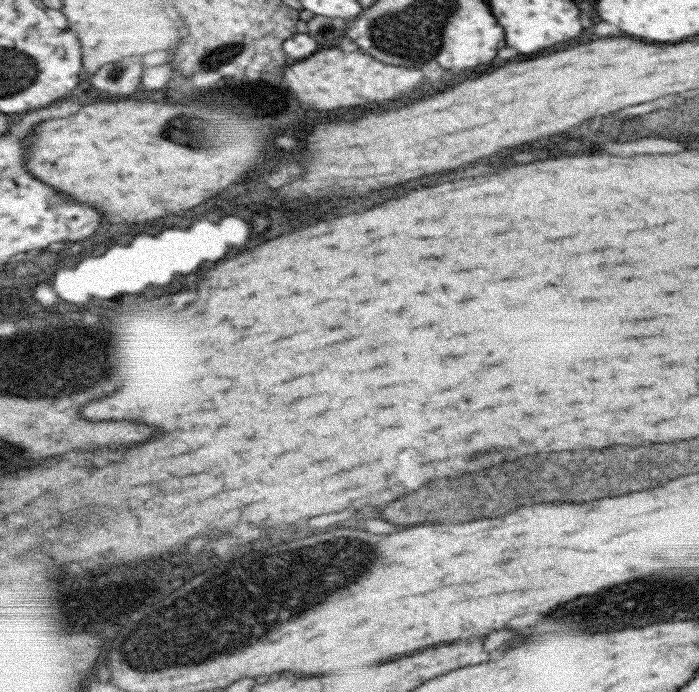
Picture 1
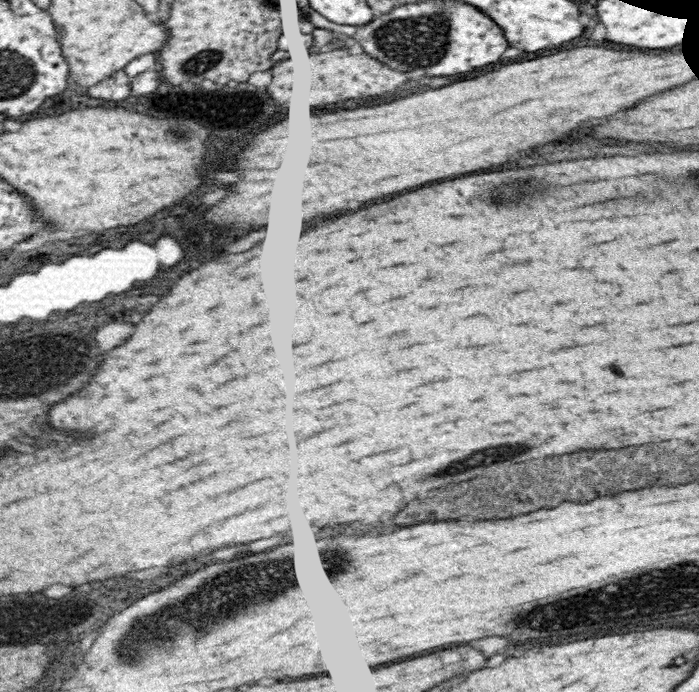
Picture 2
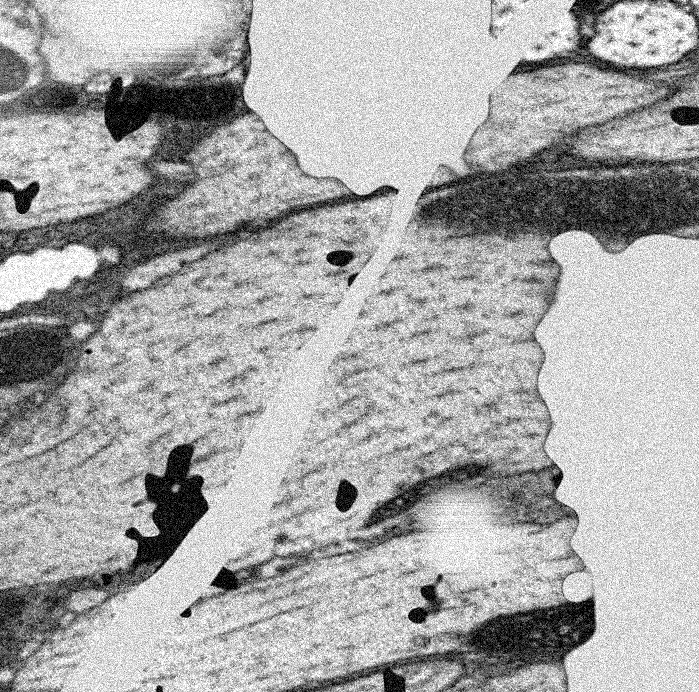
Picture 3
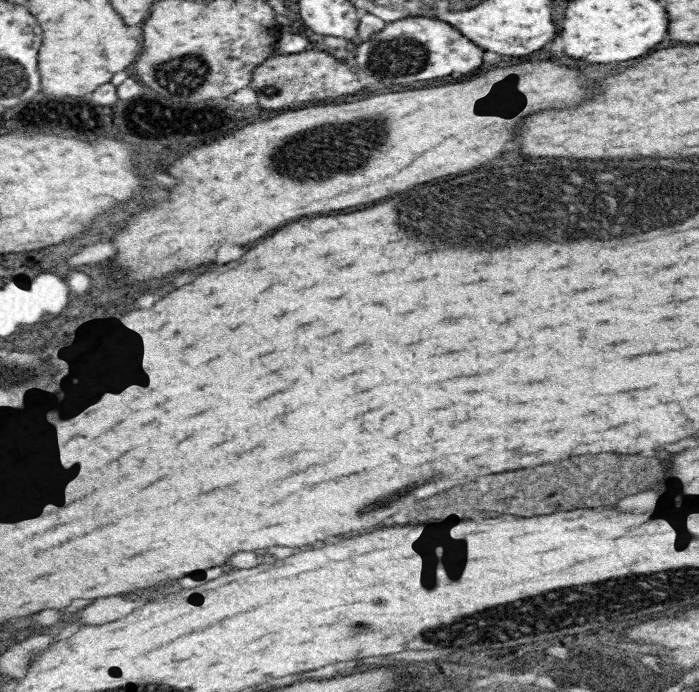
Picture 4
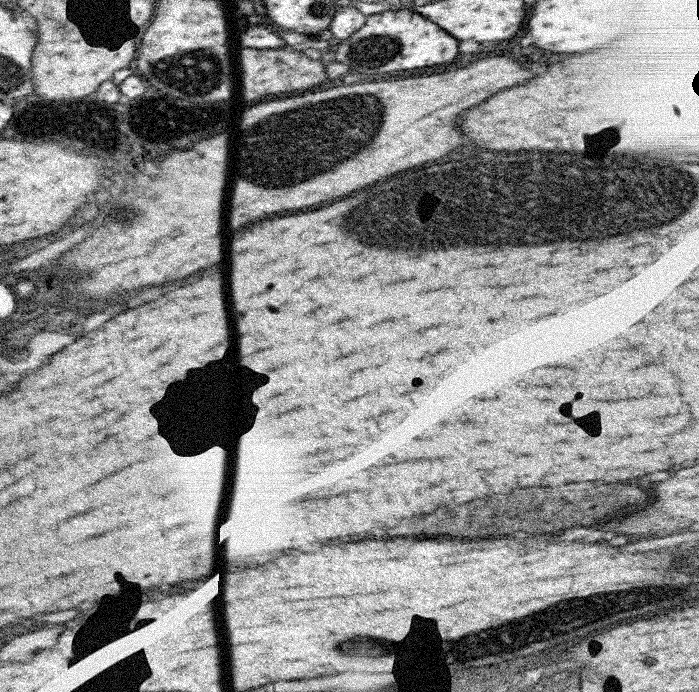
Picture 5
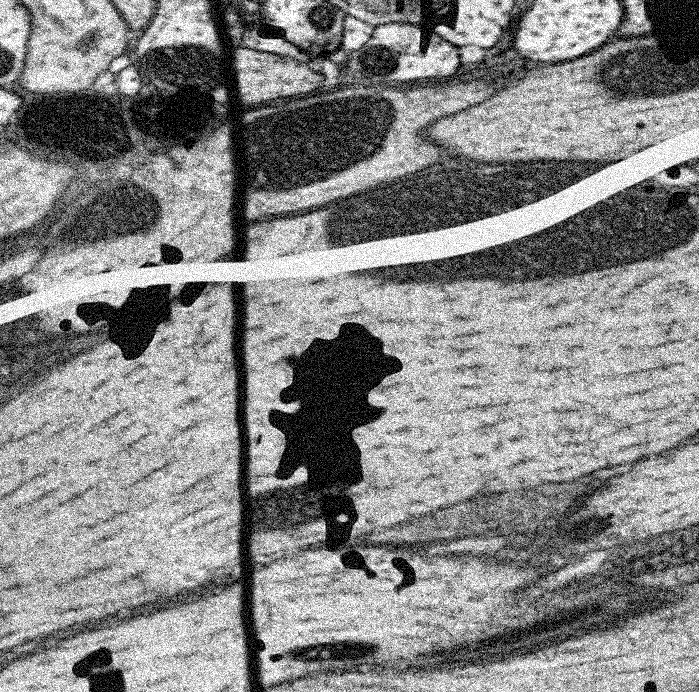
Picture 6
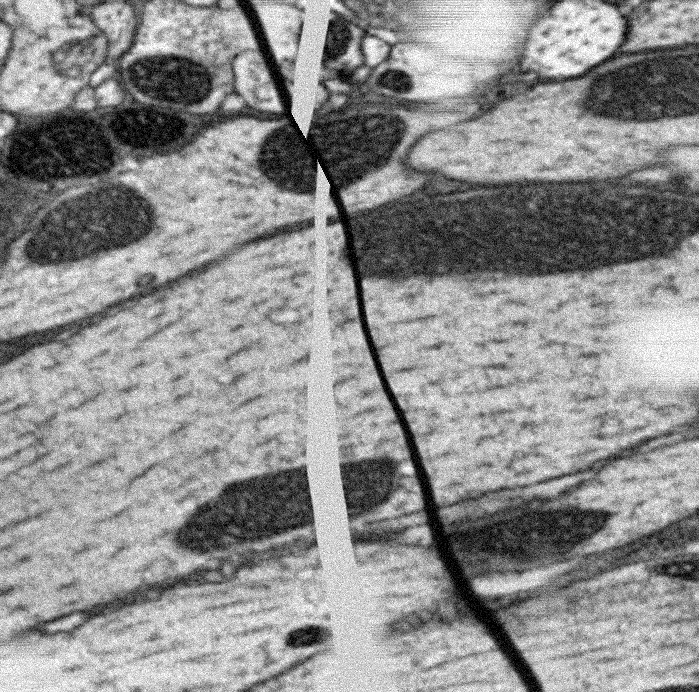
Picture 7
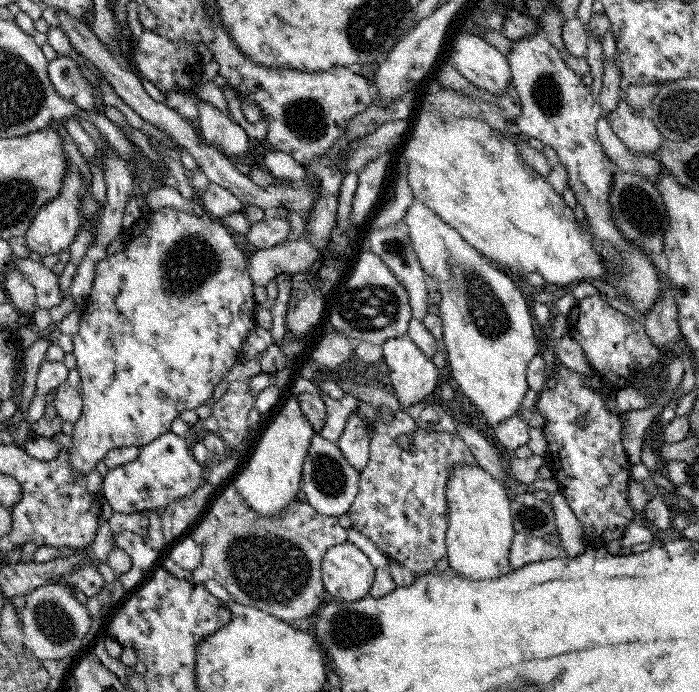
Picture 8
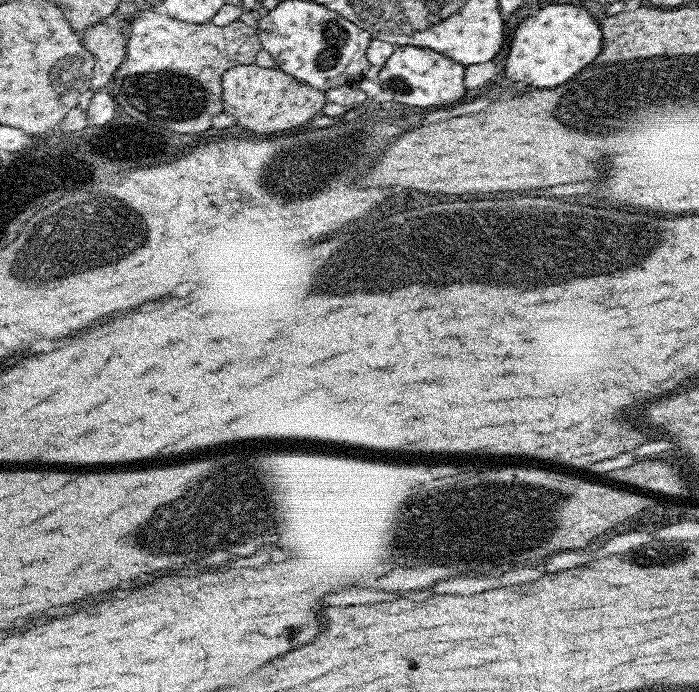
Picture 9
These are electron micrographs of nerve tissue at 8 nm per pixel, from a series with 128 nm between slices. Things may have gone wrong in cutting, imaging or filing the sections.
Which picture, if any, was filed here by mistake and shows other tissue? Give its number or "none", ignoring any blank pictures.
8

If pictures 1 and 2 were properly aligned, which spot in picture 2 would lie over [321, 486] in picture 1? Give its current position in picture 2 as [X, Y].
[325, 486]

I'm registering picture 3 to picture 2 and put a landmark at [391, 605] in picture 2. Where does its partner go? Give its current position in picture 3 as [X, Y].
[383, 614]

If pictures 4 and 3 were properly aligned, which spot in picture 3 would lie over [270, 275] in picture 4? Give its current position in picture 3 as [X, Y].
[258, 267]

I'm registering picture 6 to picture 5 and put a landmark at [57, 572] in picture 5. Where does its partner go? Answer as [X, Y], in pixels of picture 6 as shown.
[60, 589]

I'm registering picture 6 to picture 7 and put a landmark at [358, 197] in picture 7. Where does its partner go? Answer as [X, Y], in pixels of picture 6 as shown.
[345, 183]

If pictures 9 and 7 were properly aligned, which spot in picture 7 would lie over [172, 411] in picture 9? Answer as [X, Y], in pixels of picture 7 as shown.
[169, 389]

